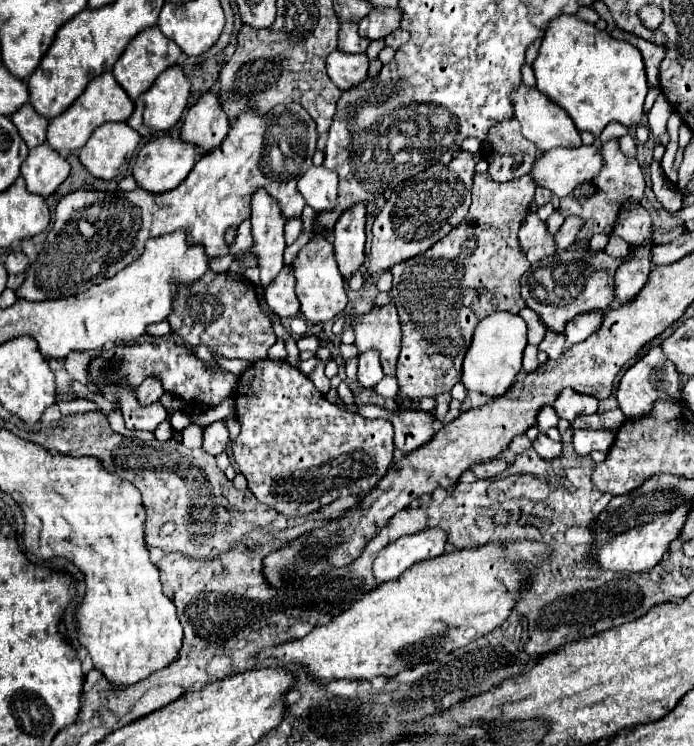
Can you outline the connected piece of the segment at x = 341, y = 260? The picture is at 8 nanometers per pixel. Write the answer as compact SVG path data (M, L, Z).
M356 202L344 210L334 226L334 254L338 266L348 280L354 270L364 262L364 242L366 242L366 204Z

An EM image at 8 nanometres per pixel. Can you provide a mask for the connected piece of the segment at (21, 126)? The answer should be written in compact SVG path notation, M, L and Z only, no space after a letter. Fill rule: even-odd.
M24 104L18 112L14 112L12 122L18 128L18 132L24 138L28 148L36 148L36 146L44 144L48 120L42 118L30 104Z

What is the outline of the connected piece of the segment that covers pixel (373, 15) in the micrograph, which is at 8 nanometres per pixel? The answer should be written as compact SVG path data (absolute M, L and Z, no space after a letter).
M372 8L372 12L366 18L362 18L358 28L362 36L376 40L394 32L400 26L400 20L402 20L400 8Z

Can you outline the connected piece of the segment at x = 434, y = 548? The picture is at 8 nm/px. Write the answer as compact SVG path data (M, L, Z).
M428 528L390 542L374 560L374 578L378 582L394 580L416 562L444 554L446 540L448 538L444 530Z

